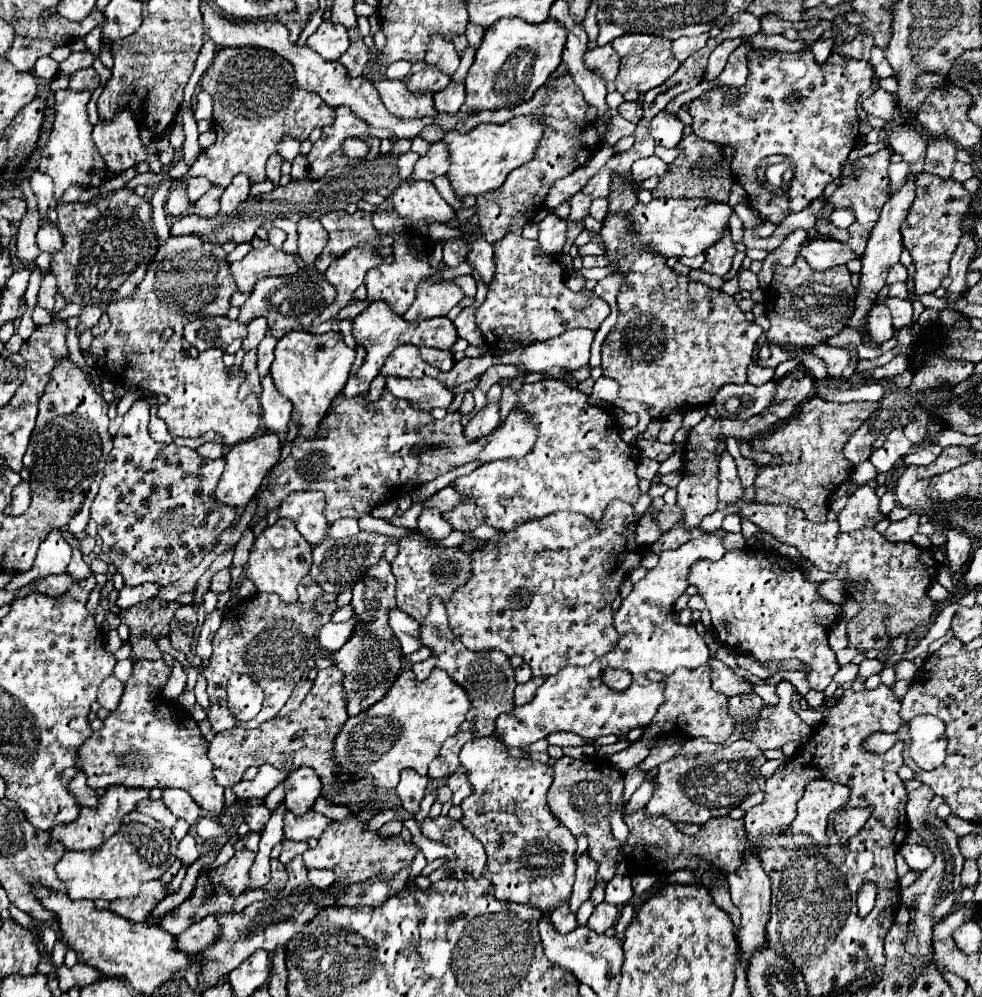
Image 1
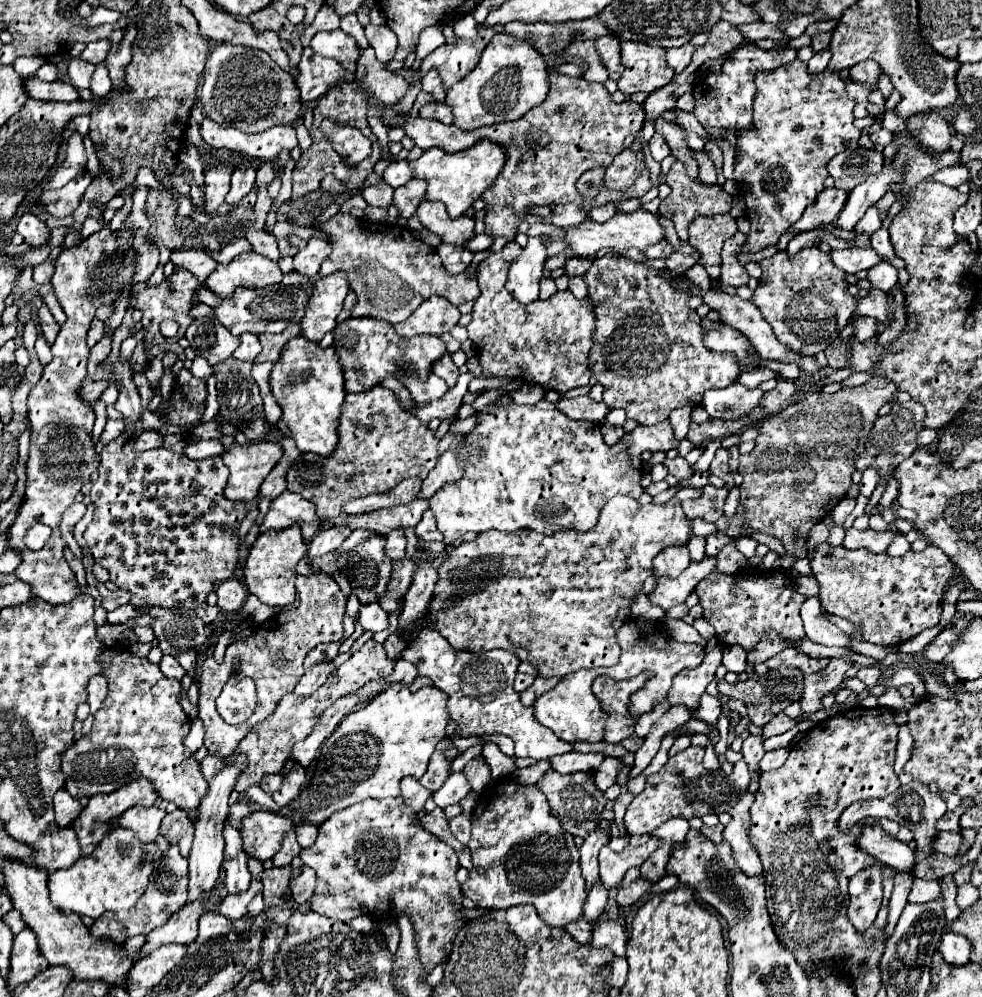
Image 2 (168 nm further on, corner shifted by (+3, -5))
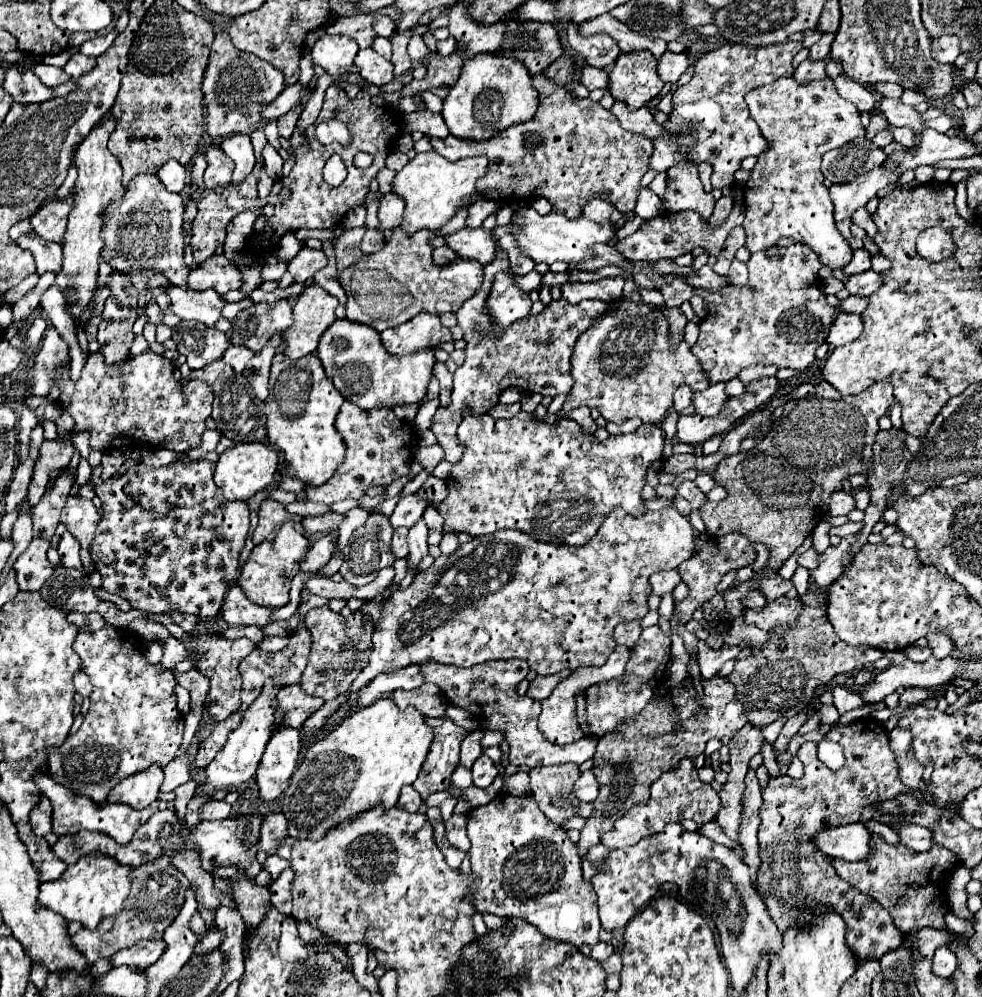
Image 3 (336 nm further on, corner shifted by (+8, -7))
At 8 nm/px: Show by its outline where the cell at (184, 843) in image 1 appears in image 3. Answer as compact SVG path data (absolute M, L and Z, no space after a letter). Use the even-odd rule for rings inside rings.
M159 857L153 863L137 867L135 873L131 873L131 879L133 879L133 893L125 901L123 913L119 913L117 917L111 919L113 927L107 933L103 933L101 939L93 939L93 931L81 929L77 933L75 941L77 941L79 951L85 953L85 957L89 957L87 965L93 965L91 959L95 959L95 957L109 959L113 953L117 953L125 947L131 947L137 941L161 939L167 925L171 925L175 915L179 913L179 909L185 901L185 891L189 887L187 877L177 867L173 867L169 857ZM115 919L117 919L117 923L115 923Z

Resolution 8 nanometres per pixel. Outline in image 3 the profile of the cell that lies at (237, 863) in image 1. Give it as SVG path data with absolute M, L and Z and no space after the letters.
M141 941L141 943L135 943L133 947L127 947L119 953L115 953L109 961L113 967L119 967L119 965L135 965L135 967L149 967L151 963L155 963L163 953L163 941Z

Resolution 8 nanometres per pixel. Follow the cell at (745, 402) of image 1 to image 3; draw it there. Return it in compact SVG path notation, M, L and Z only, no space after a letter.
M723 383L709 385L709 389L693 395L695 413L703 415L703 417L719 413L719 409L723 409L725 401L727 401L727 395L725 395L725 385Z

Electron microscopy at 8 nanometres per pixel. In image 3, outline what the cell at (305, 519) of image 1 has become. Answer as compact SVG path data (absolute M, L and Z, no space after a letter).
M265 499L261 503L261 509L259 509L259 523L257 523L257 529L253 531L253 543L259 545L263 541L273 541L275 539L275 533L281 529L283 523L287 521L293 521L301 533L305 533L301 529L301 517L299 515L291 515L283 509L283 505L275 499Z

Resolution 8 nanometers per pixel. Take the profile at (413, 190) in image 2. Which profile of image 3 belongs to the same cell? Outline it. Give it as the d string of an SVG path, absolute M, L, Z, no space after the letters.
M387 193L383 195L381 203L379 203L379 225L377 229L383 233L387 229L395 229L401 225L401 219L403 219L403 201L399 201L399 197Z

